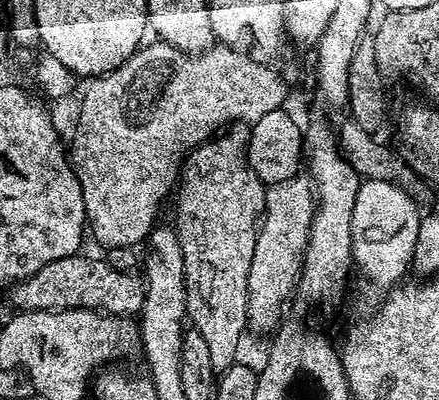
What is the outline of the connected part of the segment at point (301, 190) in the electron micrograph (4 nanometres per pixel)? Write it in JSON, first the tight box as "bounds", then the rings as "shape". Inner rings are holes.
{"bounds":[246,176,315,335],"shape":[[[295,176],[280,180],[280,184],[266,186],[266,209],[260,219],[256,252],[252,252],[252,268],[248,268],[246,324],[251,335],[269,335],[277,331],[283,321],[282,305],[290,293],[295,293],[302,260],[306,257],[315,201],[314,184],[306,176]]]}

